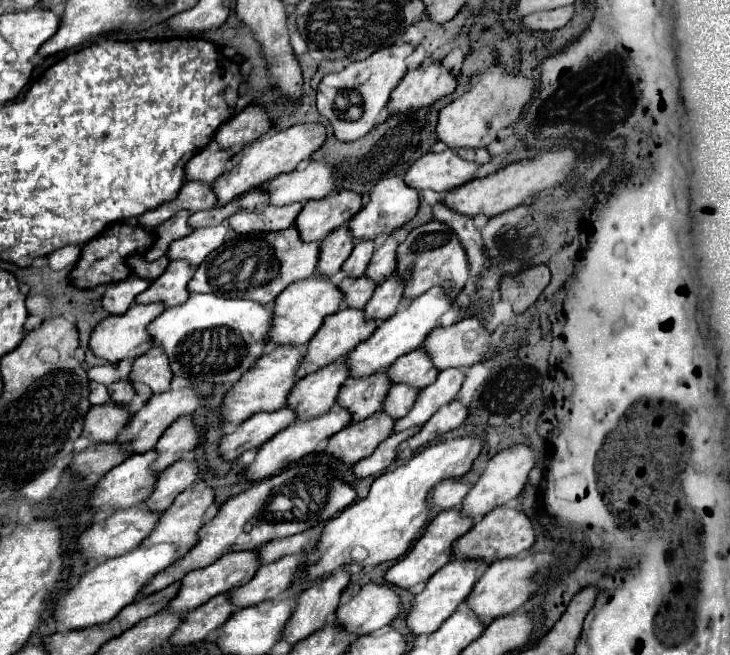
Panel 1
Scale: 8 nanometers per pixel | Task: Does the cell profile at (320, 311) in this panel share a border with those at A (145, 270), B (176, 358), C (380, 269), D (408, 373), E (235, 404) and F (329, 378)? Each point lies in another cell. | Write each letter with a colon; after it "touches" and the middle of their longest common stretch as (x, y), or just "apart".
A: apart
B: touches (271, 324)
C: apart
D: apart
E: touches (290, 344)
F: apart

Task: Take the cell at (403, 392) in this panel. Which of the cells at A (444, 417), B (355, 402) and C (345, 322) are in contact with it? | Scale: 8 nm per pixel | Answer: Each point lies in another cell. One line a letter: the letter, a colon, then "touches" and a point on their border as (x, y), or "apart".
A: apart
B: touches (387, 395)
C: apart

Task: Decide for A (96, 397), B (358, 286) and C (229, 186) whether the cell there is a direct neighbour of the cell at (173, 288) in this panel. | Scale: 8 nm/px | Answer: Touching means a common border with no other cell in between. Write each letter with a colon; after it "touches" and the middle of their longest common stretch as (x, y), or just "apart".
A: apart
B: apart
C: apart

